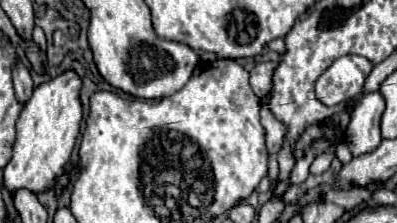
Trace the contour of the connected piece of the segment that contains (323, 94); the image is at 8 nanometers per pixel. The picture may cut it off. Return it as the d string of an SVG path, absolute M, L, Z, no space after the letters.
M341 56L331 64L315 84L317 98L327 106L337 106L361 94L363 82L373 64L363 56Z

